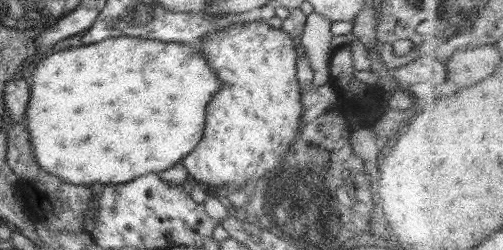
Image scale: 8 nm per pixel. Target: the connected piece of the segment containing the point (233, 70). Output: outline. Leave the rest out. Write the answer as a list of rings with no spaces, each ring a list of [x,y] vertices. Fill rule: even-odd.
[[[265,21],[233,23],[198,40],[199,54],[220,82],[220,89],[212,94],[206,105],[206,125],[200,141],[184,156],[182,165],[195,182],[216,189],[226,185],[229,190],[243,189],[252,179],[260,180],[268,170],[280,163],[282,154],[298,133],[298,120],[302,113],[300,91],[295,76],[295,39],[280,29],[268,26]]]

